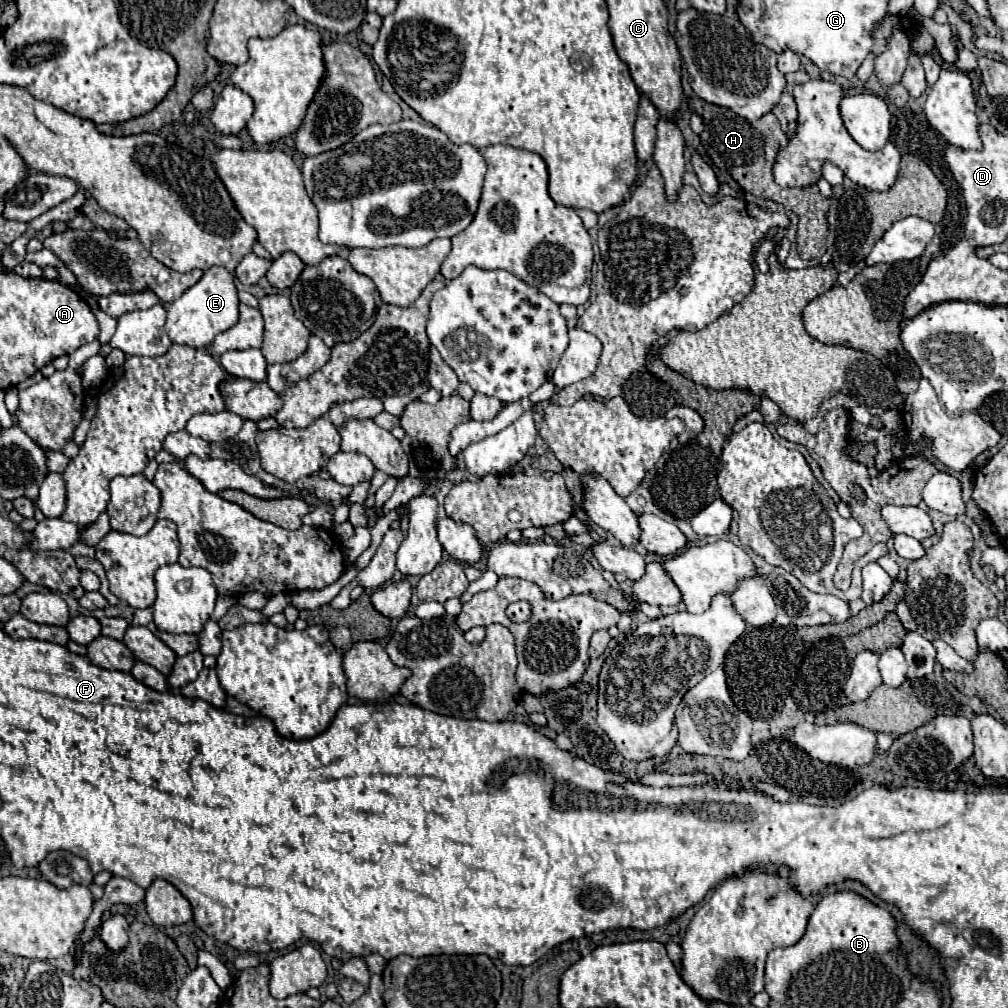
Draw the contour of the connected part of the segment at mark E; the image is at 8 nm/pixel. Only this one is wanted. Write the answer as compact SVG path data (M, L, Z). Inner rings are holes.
M212 266L192 288L188 288L178 300L166 306L166 334L170 336L170 340L174 344L186 344L198 350L206 350L220 332L232 328L238 322L240 308L240 298L234 280L236 278L230 270L222 266Z

